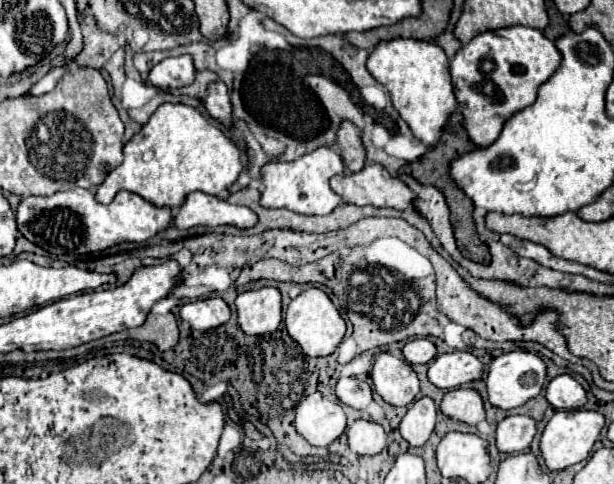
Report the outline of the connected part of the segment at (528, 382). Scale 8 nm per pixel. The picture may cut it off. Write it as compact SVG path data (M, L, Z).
M517 349L511 353L503 353L495 357L487 369L487 401L499 409L515 409L541 393L541 389L547 383L545 373L545 363L539 355L531 351Z

